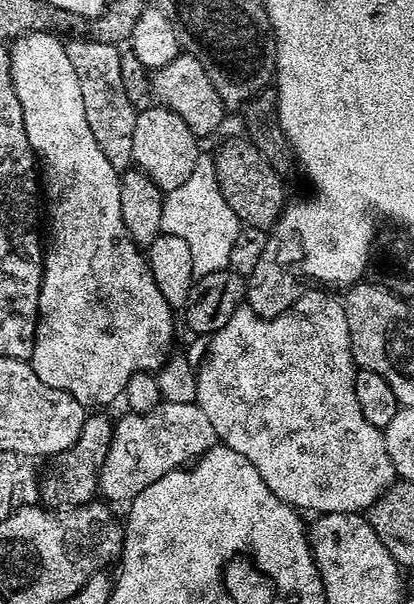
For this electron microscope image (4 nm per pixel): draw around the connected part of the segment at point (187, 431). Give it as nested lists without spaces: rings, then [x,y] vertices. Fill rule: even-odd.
[[[161,400],[157,406],[151,407],[145,413],[125,412],[121,419],[113,422],[111,444],[101,469],[100,493],[106,494],[104,497],[110,503],[132,503],[133,499],[139,496],[139,492],[151,488],[151,484],[155,484],[155,480],[180,471],[186,464],[204,456],[211,447],[218,445],[218,442],[215,428],[211,428],[211,420],[207,420],[207,412],[203,412],[203,408],[196,402],[169,403]]]

